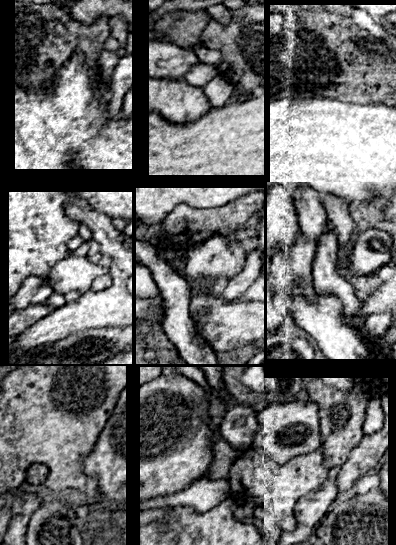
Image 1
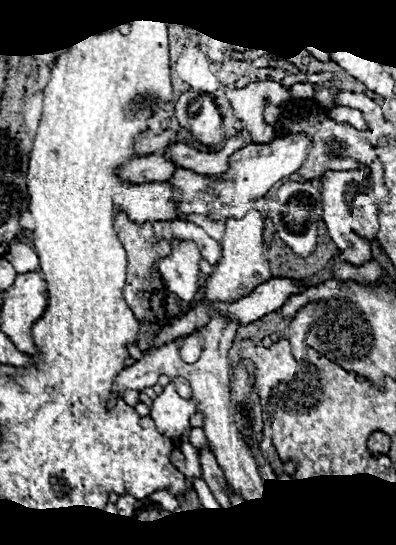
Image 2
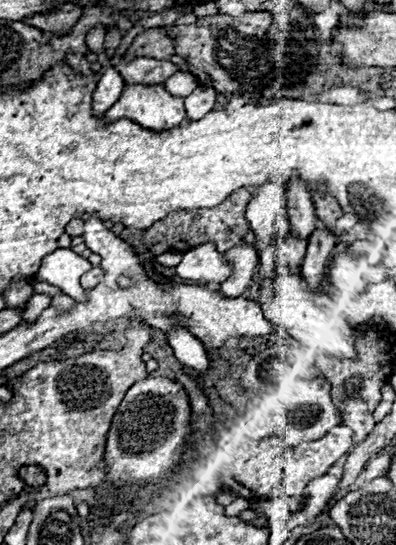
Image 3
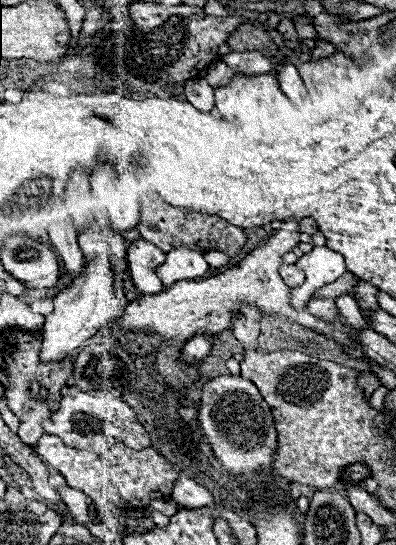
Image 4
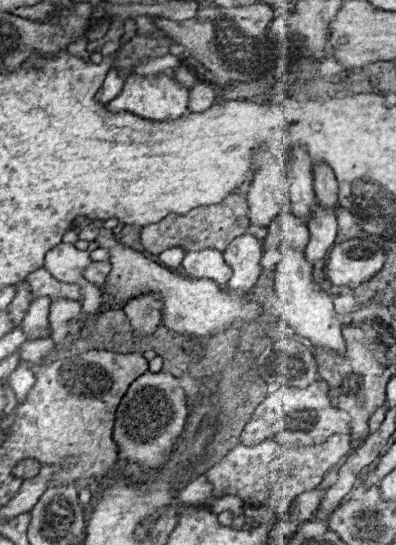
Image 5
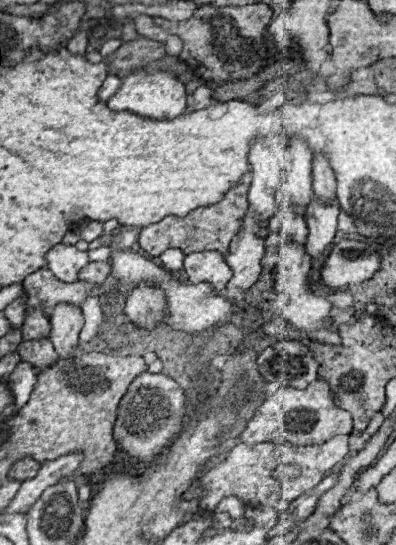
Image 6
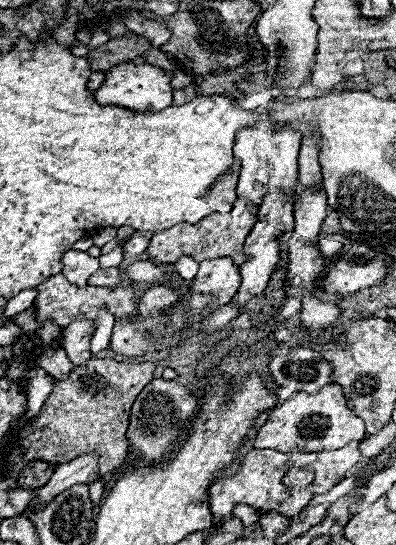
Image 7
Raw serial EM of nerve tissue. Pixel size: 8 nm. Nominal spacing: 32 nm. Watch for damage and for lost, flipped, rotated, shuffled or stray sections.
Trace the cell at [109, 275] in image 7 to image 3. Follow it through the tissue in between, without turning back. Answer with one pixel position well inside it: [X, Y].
[91, 278]

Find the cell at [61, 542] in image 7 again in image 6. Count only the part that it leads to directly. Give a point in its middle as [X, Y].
[55, 521]

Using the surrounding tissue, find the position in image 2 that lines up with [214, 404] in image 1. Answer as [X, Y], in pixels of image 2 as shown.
[324, 290]

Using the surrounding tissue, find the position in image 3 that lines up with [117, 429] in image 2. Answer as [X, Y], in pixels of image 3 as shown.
[40, 217]

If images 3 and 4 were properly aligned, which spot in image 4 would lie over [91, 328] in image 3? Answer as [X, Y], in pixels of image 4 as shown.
[293, 326]

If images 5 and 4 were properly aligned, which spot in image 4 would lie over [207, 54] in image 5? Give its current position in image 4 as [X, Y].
[195, 51]

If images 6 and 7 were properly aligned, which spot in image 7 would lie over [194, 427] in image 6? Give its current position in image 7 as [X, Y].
[206, 433]

